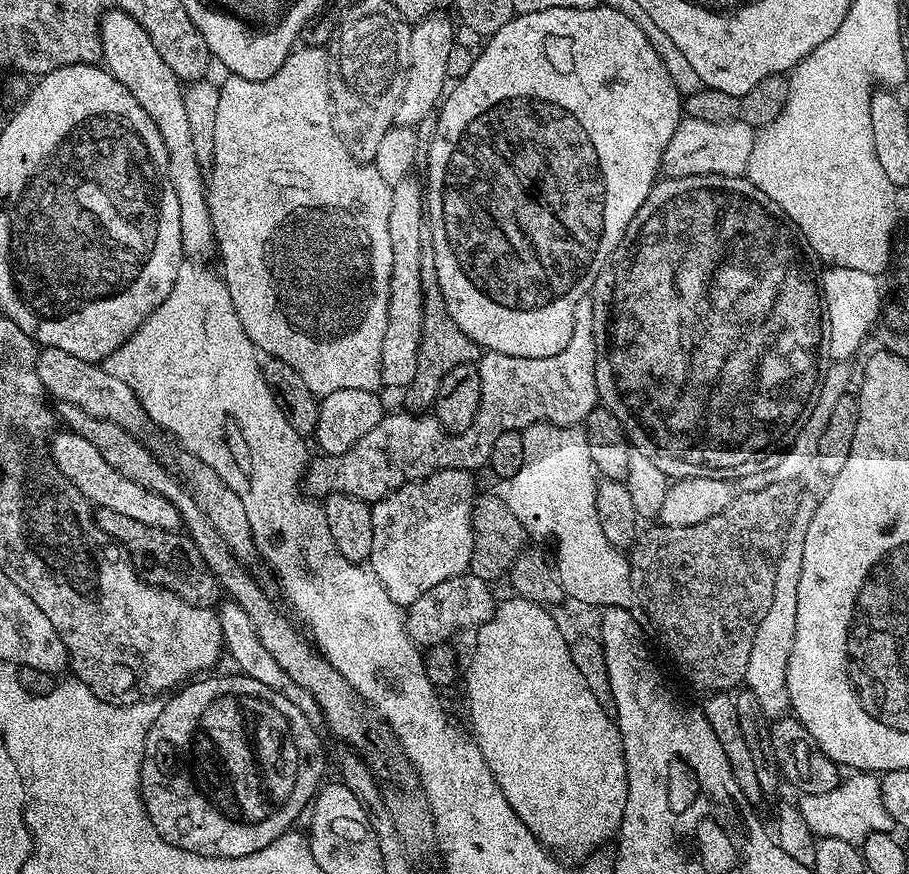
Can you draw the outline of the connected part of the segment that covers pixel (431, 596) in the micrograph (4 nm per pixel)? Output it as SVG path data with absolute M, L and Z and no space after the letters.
M471 574L446 578L446 582L438 582L434 590L426 590L418 602L407 605L404 614L404 625L410 638L421 649L427 650L435 644L451 641L451 636L459 632L475 630L487 622L495 613L497 597L492 597L489 581Z

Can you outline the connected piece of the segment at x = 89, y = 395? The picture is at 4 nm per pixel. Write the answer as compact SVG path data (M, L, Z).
M41 347L36 354L36 369L45 393L53 401L78 406L78 410L84 410L99 420L109 420L133 434L140 434L144 424L149 423L134 390L130 390L120 378L114 378L99 363L74 358L74 354L66 354L66 350Z

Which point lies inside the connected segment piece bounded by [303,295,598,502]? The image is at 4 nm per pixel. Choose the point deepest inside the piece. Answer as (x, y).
(517, 392)

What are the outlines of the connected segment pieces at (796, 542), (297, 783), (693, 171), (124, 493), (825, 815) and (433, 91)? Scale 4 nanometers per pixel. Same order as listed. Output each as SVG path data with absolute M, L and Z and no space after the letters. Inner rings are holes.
M801 495L798 514L790 526L788 541L778 562L774 602L770 602L770 610L766 610L766 618L762 618L762 626L758 626L758 634L754 634L754 646L750 646L750 663L746 666L744 684L747 691L753 692L758 702L762 702L762 710L769 718L779 718L790 708L786 690L786 666L790 662L790 650L794 646L796 633L798 581L802 578L802 546L806 538L806 526L810 526L810 518L814 518L817 503L815 495Z
M243 674L236 676L212 676L193 679L185 683L175 694L164 700L162 714L150 726L150 734L146 734L144 761L140 771L140 793L146 806L146 814L150 814L150 822L154 822L154 830L168 843L180 847L187 852L197 852L203 856L225 856L226 858L242 858L246 854L254 854L262 850L262 846L270 846L283 832L289 831L300 815L313 803L314 797L321 787L324 776L324 744L320 741L317 725L311 724L278 690L270 690L270 686L262 686L262 682L254 682L254 678Z
M681 119L674 130L674 138L666 146L660 159L663 175L668 178L687 176L743 176L748 171L750 150L756 141L756 132L737 120L730 122L702 122Z
M60 430L51 437L51 448L50 459L56 469L96 508L109 507L110 510L126 514L127 517L144 522L148 526L169 530L181 527L180 516L167 500L134 482L130 482L130 478L116 472L114 466L110 466L110 462L106 462L102 458L102 454L98 454L98 446L86 442L86 438L67 430Z
M872 774L856 779L860 780L845 779L830 794L810 794L799 797L800 813L802 818L806 818L806 826L810 826L813 836L842 838L842 842L859 845L868 835L875 832L893 831L892 815L882 802L879 779Z
M433 14L412 24L410 70L406 70L406 86L402 90L401 100L398 101L396 124L415 126L422 122L422 118L433 115L434 109L441 103L446 92L446 85L449 83L446 61L453 43L454 24L451 24L444 14Z

